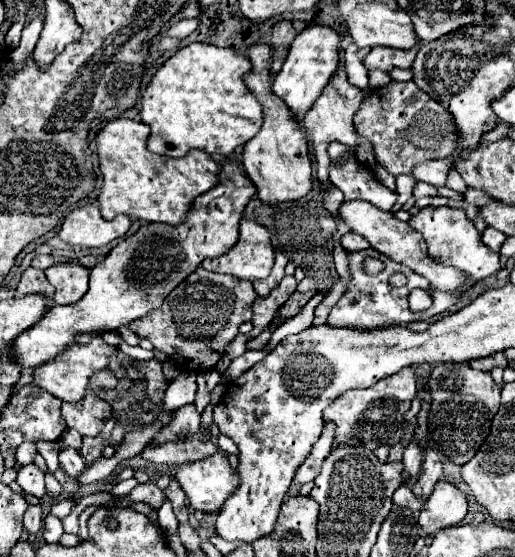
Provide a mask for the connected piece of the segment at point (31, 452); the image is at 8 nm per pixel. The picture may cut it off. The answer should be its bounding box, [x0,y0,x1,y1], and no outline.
[16,442,36,464]

